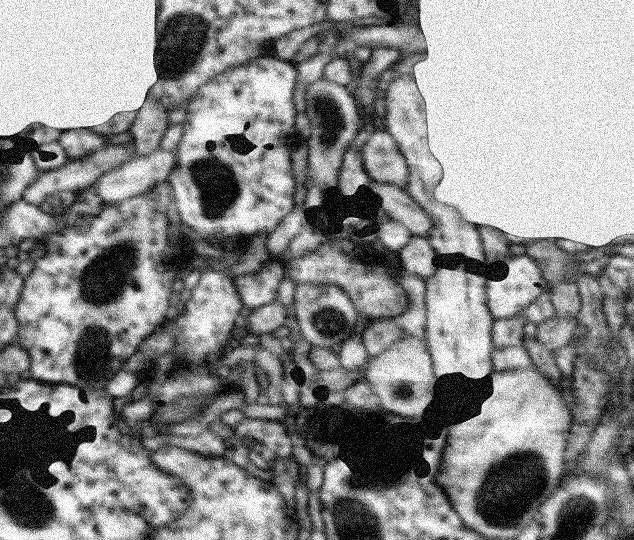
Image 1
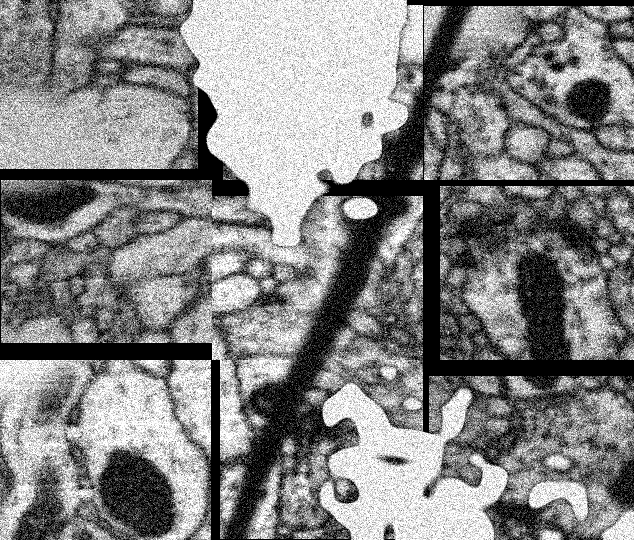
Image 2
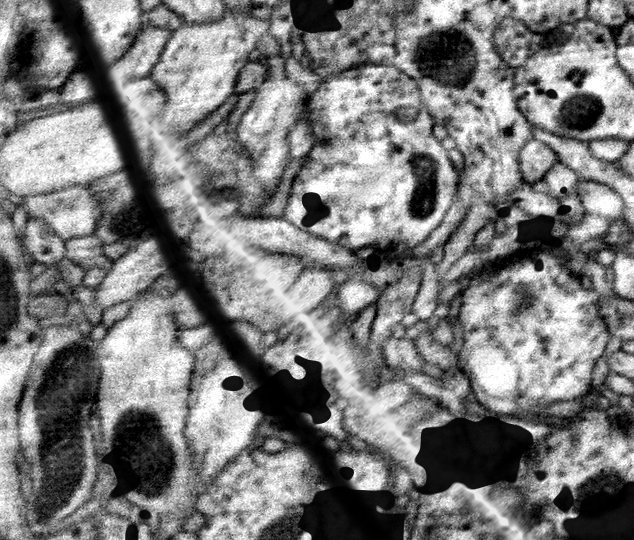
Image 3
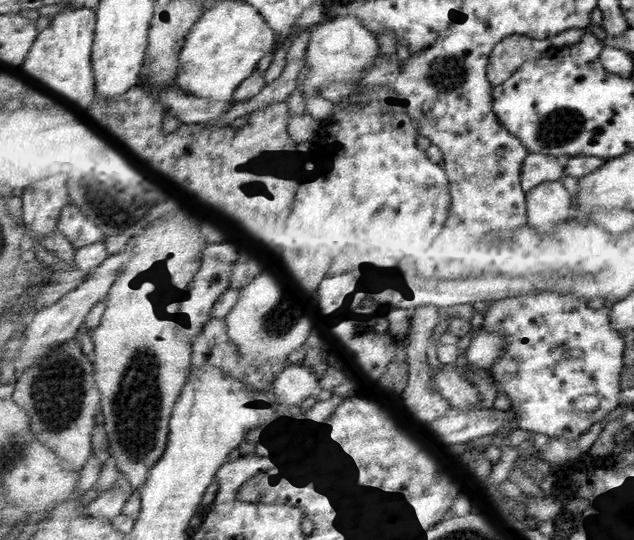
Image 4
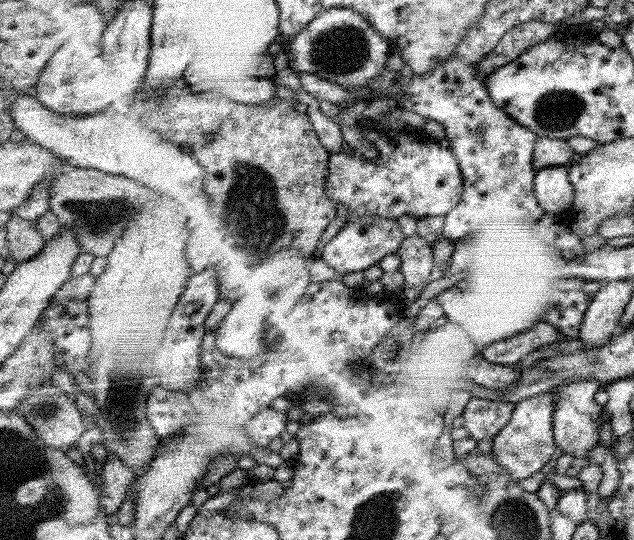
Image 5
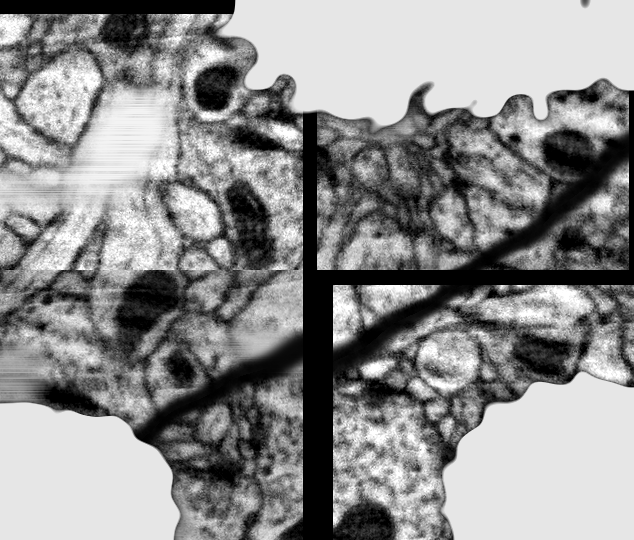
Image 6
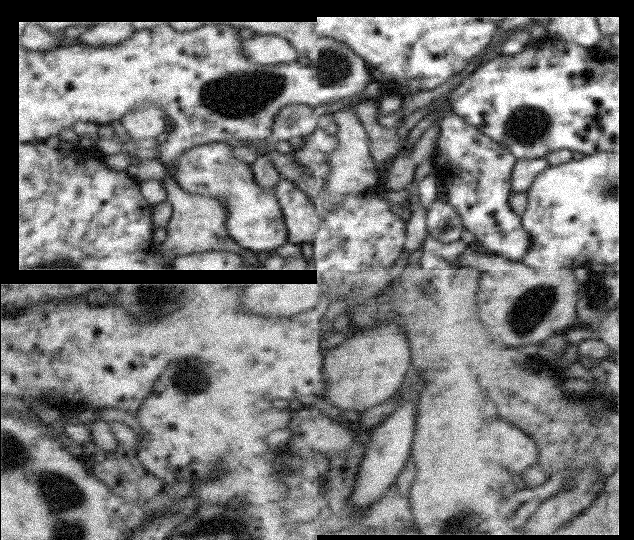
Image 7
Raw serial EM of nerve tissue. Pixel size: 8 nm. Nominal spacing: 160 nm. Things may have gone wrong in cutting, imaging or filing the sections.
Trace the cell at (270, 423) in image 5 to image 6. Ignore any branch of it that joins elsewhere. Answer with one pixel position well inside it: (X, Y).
(212, 426)

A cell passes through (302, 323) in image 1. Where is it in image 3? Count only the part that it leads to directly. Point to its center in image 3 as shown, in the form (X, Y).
(315, 288)

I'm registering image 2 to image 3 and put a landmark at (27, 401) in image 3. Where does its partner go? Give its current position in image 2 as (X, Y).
(12, 419)

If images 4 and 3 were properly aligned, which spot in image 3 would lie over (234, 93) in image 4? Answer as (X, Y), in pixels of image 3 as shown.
(228, 84)

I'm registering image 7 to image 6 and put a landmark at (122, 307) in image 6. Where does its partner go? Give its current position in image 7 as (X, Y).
(129, 314)

